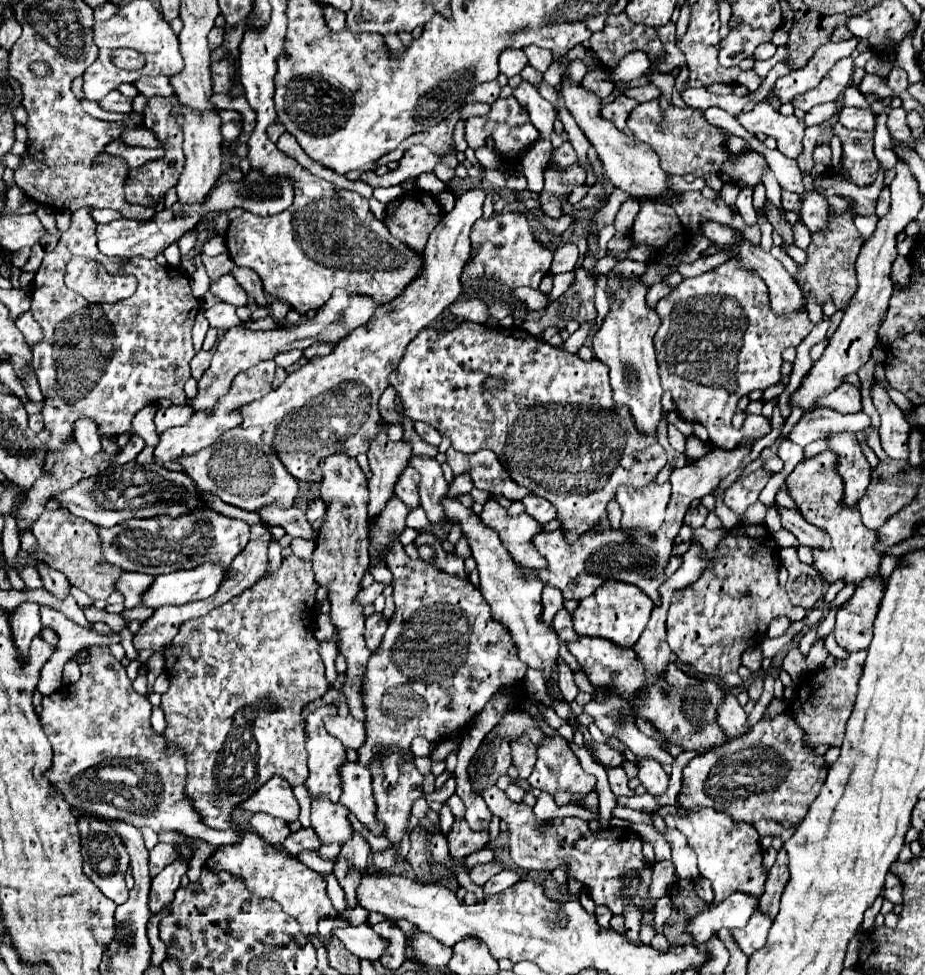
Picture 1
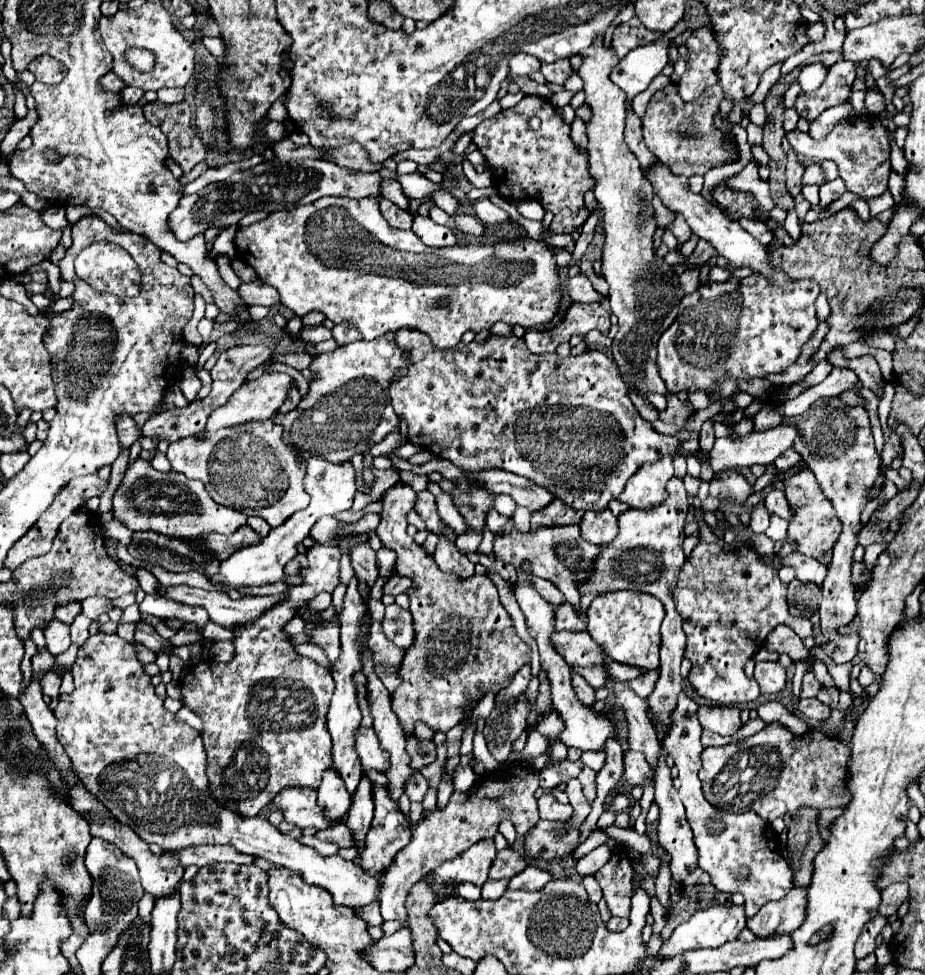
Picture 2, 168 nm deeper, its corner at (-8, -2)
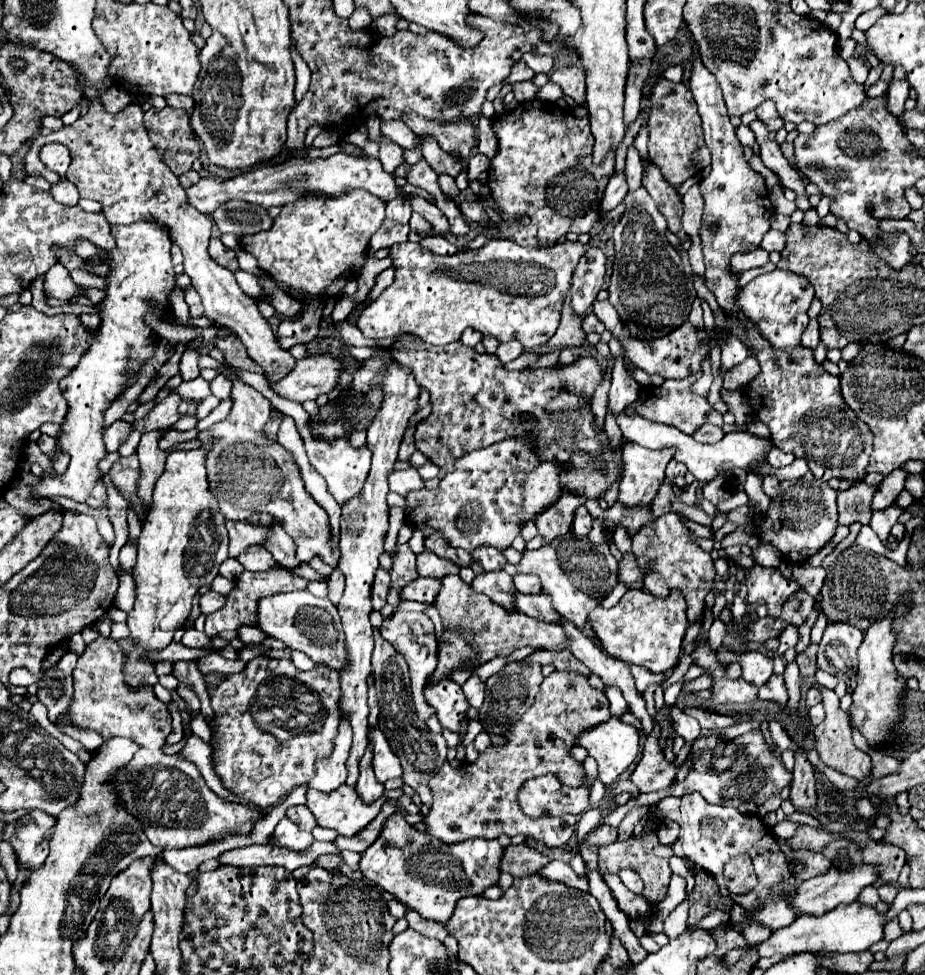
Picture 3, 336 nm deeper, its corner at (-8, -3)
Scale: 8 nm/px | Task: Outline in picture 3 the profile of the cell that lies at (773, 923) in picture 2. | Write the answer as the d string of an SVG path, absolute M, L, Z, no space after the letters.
M867 864L851 866L849 872L841 872L837 868L829 868L829 872L823 874L823 876L815 876L815 878L799 882L799 886L789 894L787 902L789 902L789 906L793 908L793 912L797 916L823 916L825 912L833 910L839 904L855 902L859 892L861 892L861 888L865 888L869 884L875 884L877 878L879 878L877 870L873 866L867 866Z

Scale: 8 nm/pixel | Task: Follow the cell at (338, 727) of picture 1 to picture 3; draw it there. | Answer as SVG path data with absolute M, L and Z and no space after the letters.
M373 728L369 732L369 742L373 750L373 772L381 784L385 784L389 778L401 776L401 764L397 756L393 756L393 750L389 748L389 742L385 740L385 734L379 728Z

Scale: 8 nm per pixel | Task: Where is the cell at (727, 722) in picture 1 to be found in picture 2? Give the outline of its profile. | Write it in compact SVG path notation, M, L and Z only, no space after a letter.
M699 707L697 717L703 729L715 731L719 735L733 735L741 729L737 707Z

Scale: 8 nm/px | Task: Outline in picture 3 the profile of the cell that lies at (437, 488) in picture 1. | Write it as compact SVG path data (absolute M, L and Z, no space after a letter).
M461 576L441 578L441 590L435 604L441 612L443 624L449 630L459 630L469 636L469 644L473 644L481 664L495 656L509 656L513 650L523 646L539 650L565 650L569 646L569 638L559 624L541 624L539 620L533 620L521 612L505 612L505 608L493 604L487 596L477 594L467 582L461 580Z

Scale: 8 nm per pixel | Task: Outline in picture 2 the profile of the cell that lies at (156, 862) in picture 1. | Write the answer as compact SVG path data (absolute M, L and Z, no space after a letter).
M197 845L197 847L187 847L177 851L179 861L183 863L183 867L189 865L197 865L197 867L205 867L209 863L237 863L237 865L247 865L249 857L241 855L239 851L233 851L233 847L229 845Z

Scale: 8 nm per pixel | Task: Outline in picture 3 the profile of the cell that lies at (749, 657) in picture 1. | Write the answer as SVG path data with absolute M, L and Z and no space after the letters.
M773 674L761 688L759 688L759 698L761 700L773 700L773 702L779 702L779 704L787 704L789 696L787 696L787 688L785 688L785 682L783 682L783 676L779 674Z

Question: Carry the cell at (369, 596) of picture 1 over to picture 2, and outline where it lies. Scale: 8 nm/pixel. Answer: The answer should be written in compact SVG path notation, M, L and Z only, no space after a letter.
M393 575L391 579L387 579L387 585L385 585L385 595L391 595L391 597L397 597L401 593L409 595L409 591L413 591L415 583L409 581L407 577L401 577L401 575Z

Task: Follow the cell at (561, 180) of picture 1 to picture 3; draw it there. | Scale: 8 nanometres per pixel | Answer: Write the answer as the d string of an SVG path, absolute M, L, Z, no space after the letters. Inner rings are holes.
M529 100L493 118L493 132L497 136L497 154L487 170L487 186L503 210L501 238L511 238L521 246L547 248L569 232L589 232L597 222L597 200L601 200L615 168L613 156L605 164L595 166L595 170L589 164L589 152L593 150L589 118L575 118L551 102ZM519 214L527 214L531 224L517 226L513 218Z

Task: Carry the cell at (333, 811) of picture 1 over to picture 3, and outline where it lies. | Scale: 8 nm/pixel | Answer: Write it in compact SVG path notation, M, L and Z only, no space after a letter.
M349 724L339 726L339 734L335 738L333 752L325 760L321 760L321 764L317 766L317 776L313 776L313 780L309 782L311 788L315 788L319 792L333 792L345 784L345 778L347 778L345 760L349 756L351 734L353 732L351 732Z

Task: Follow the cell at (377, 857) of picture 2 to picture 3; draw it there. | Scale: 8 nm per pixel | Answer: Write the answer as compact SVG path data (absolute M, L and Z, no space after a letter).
M395 812L387 818L379 838L361 854L359 870L369 880L391 892L411 910L427 920L445 922L453 914L455 902L465 896L479 896L485 888L495 886L499 878L501 844L497 840L465 840L465 844L441 844L417 832L405 818Z

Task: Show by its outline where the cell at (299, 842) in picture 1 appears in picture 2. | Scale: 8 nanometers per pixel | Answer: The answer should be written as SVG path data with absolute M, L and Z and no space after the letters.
M339 823L331 829L325 829L325 831L317 831L315 835L317 839L323 839L323 841L333 841L337 843L339 847L353 847L353 835L349 835L349 829L345 827L345 823Z

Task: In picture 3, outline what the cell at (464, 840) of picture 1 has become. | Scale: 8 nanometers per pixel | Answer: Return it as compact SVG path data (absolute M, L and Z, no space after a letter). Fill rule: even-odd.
M553 672L543 678L541 690L535 696L533 706L521 716L507 736L505 746L491 746L479 754L477 762L453 768L445 762L437 774L431 776L429 788L433 792L433 806L423 818L425 832L445 844L465 842L469 838L493 840L499 834L533 836L549 848L565 846L575 832L579 816L563 814L560 817L527 818L517 804L523 780L557 772L565 784L581 784L583 764L569 758L569 748L577 746L577 732L609 720L609 700L605 692L589 686L587 678L577 672ZM539 766L539 768L537 768Z

